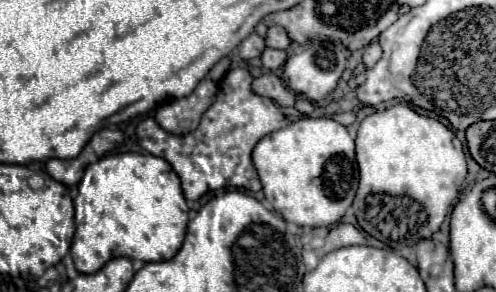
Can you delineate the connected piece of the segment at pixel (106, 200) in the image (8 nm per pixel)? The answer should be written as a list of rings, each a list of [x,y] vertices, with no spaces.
[[[113,154],[113,156],[103,156],[99,158],[95,164],[87,166],[85,176],[79,182],[79,194],[73,200],[75,211],[75,233],[73,236],[73,244],[71,244],[71,258],[75,262],[75,268],[83,274],[95,274],[97,270],[101,270],[101,266],[105,266],[105,262],[109,262],[115,256],[125,256],[129,260],[143,260],[143,262],[161,262],[161,260],[171,260],[177,250],[181,248],[181,242],[185,238],[185,230],[187,230],[187,220],[189,220],[189,208],[183,192],[181,192],[181,182],[179,176],[175,174],[175,170],[171,168],[171,164],[163,158],[151,156],[151,154]]]

